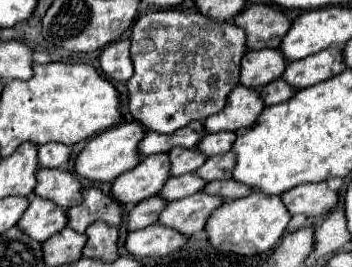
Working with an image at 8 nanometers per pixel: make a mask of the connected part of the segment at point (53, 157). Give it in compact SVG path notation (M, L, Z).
M45 143L37 149L37 159L39 159L39 167L61 167L69 161L71 155L71 147L65 147L61 143Z

